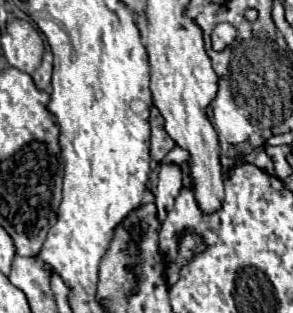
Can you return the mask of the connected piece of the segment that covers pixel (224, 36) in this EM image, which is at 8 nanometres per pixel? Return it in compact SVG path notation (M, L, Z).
M222 22L222 24L218 24L214 30L212 30L212 48L216 50L216 52L222 52L224 48L228 48L232 42L234 42L234 38L238 36L238 30L232 26L232 24L226 24L226 22Z

